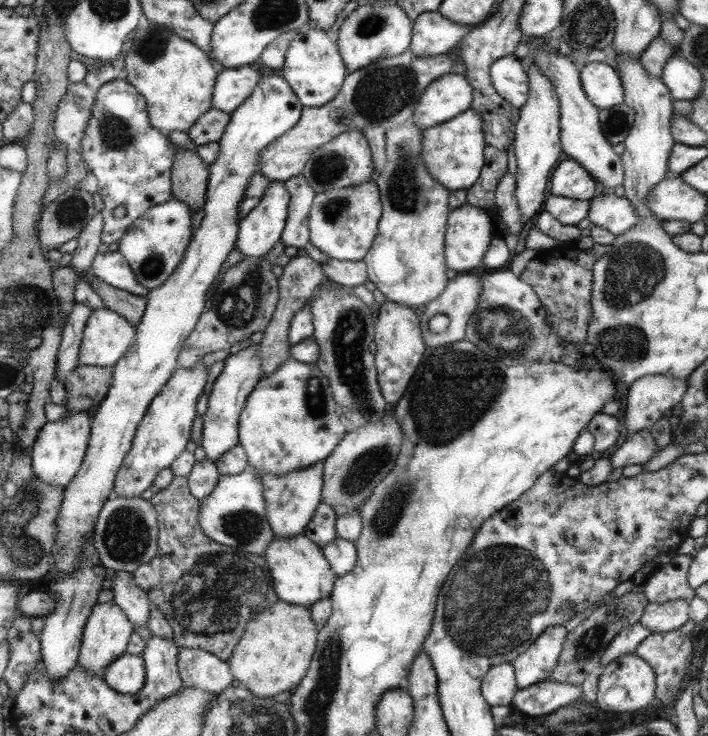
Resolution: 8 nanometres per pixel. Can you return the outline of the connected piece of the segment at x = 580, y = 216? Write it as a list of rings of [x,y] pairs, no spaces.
[[[550,194],[546,207],[558,222],[566,226],[579,226],[586,223],[590,203],[590,200],[578,200]]]

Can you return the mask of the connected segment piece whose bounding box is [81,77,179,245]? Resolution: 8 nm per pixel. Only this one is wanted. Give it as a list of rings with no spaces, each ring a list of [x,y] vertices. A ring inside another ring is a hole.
[[[121,77],[107,82],[100,87],[100,90],[96,95],[94,106],[92,107],[92,116],[89,118],[89,123],[86,127],[85,135],[81,142],[81,155],[83,156],[83,159],[85,160],[90,172],[92,172],[92,174],[98,179],[98,192],[101,194],[101,197],[104,201],[104,209],[101,211],[103,216],[103,229],[101,236],[102,243],[110,245],[122,241],[124,236],[126,236],[128,233],[130,226],[134,224],[136,220],[142,217],[148,209],[151,209],[156,205],[164,204],[164,202],[168,202],[171,198],[173,198],[172,186],[174,184],[171,182],[171,172],[175,161],[175,156],[177,155],[178,151],[178,146],[172,143],[167,135],[151,125],[150,114],[147,110],[147,101],[144,98],[144,95],[141,95],[139,91],[135,89],[135,86],[132,86],[131,83],[129,83],[124,77]],[[118,206],[124,206],[124,208],[126,208],[126,215],[121,219],[114,217],[114,208],[118,208]]]

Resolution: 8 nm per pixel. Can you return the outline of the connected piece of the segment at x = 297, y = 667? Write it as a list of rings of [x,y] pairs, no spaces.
[[[274,602],[248,623],[247,633],[227,660],[236,681],[258,698],[272,698],[302,684],[318,648],[319,628],[311,610],[288,602]]]

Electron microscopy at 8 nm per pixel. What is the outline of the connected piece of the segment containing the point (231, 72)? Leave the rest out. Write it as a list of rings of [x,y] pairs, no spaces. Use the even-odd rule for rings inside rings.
[[[254,64],[219,70],[215,82],[214,106],[232,114],[259,85],[263,76]]]

